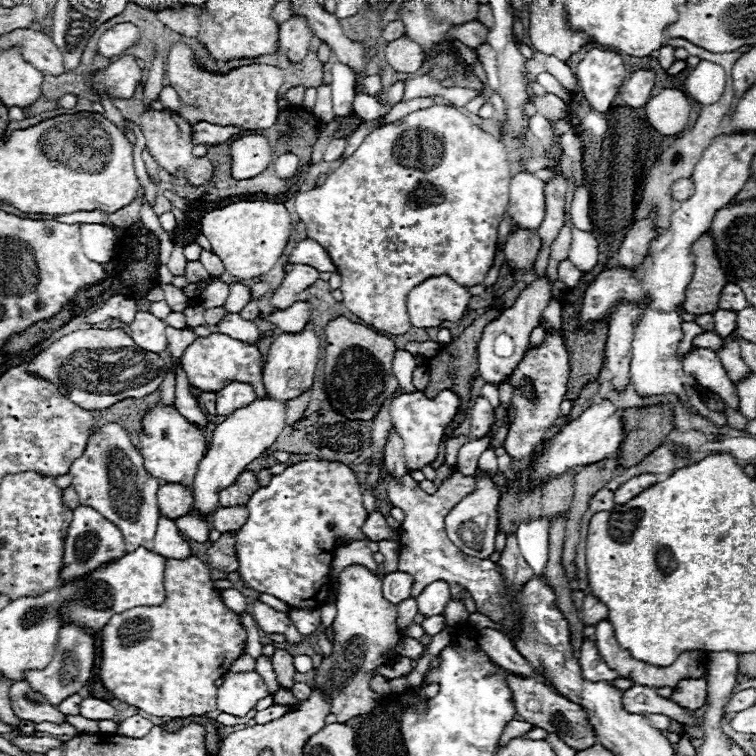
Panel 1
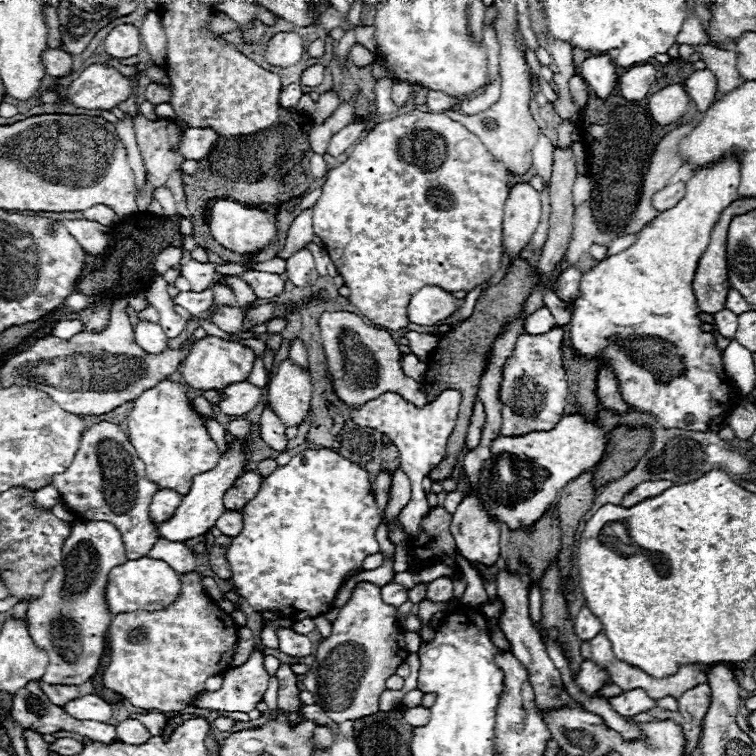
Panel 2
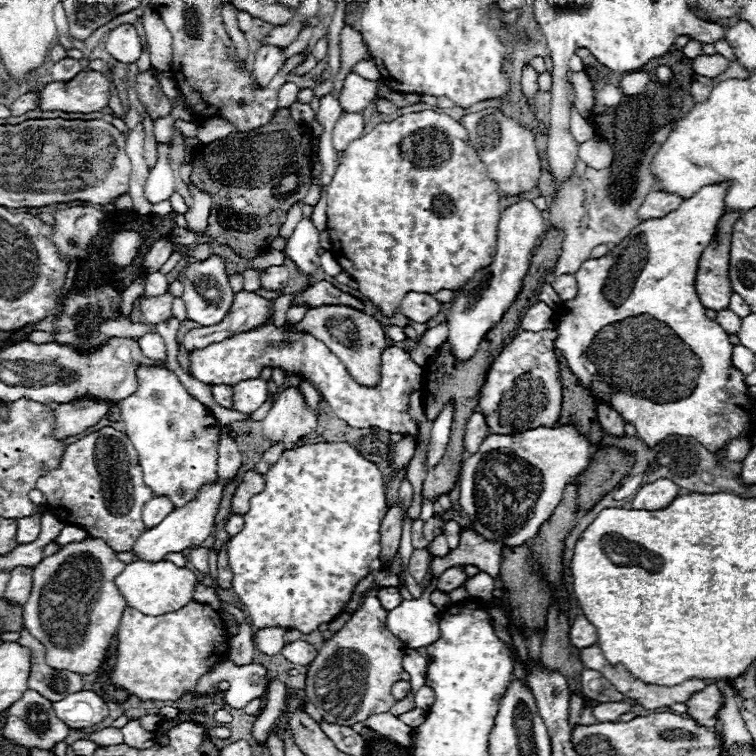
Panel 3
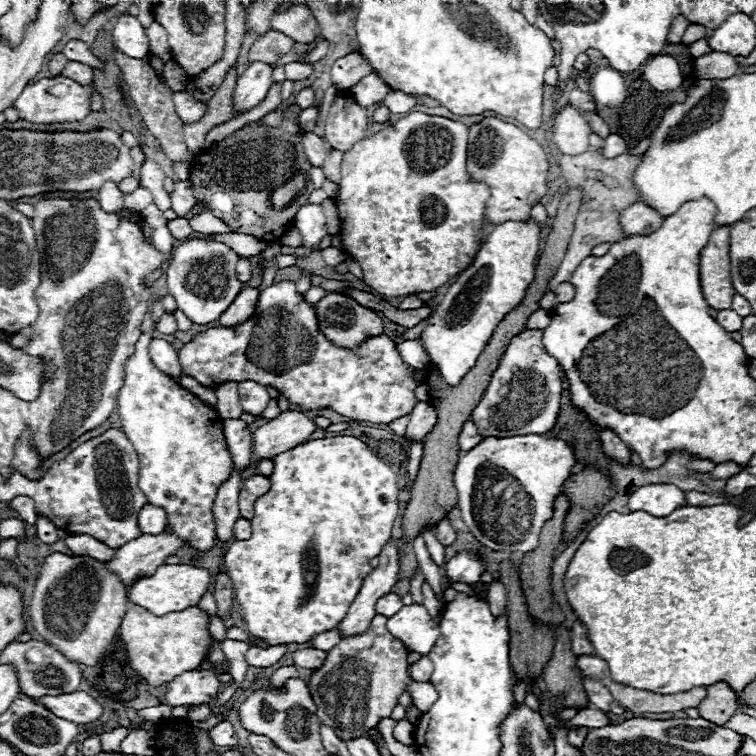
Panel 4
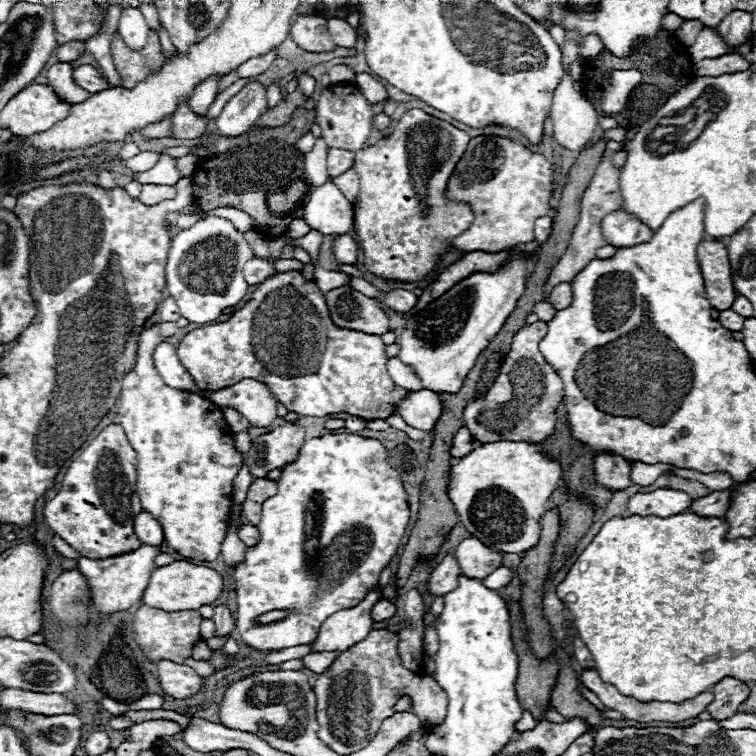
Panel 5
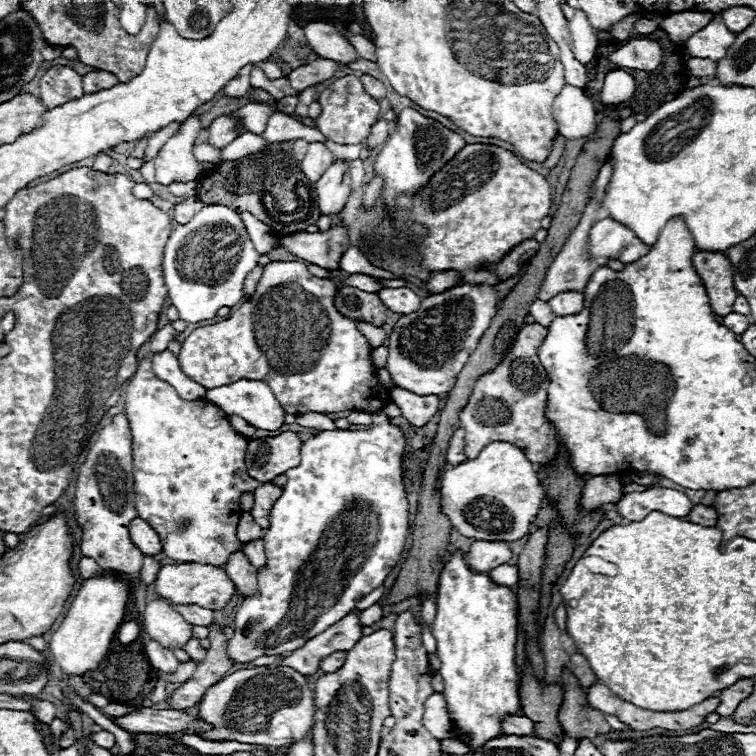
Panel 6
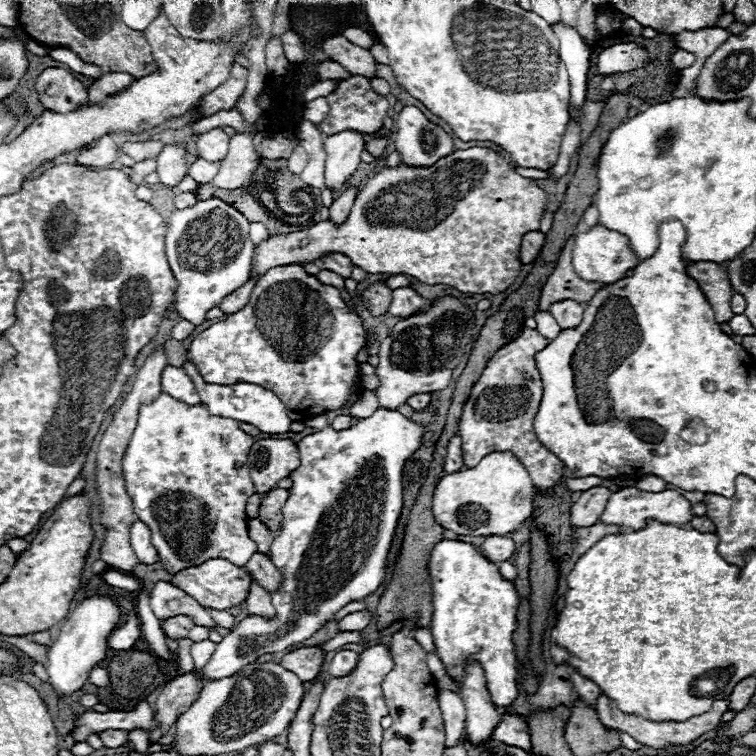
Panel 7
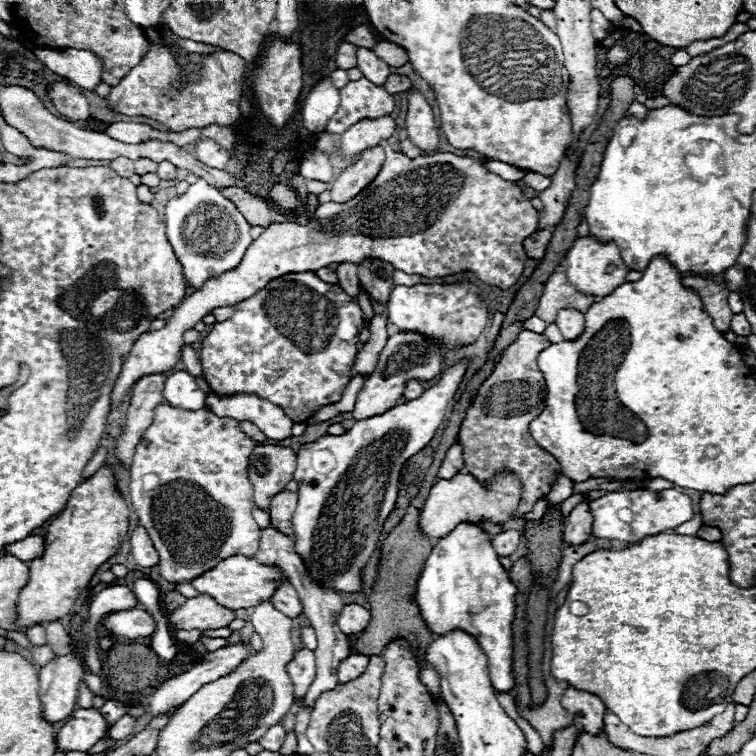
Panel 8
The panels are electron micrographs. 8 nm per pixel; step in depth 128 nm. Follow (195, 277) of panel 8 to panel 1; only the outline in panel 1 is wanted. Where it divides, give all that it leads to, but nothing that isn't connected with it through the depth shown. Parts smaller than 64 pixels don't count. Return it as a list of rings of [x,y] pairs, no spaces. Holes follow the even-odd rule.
[[[226,314],[218,324],[216,324],[218,332],[236,338],[240,342],[246,342],[250,346],[258,346],[258,342],[262,340],[262,332],[258,332],[258,328],[254,326],[254,322],[240,318],[238,314]]]

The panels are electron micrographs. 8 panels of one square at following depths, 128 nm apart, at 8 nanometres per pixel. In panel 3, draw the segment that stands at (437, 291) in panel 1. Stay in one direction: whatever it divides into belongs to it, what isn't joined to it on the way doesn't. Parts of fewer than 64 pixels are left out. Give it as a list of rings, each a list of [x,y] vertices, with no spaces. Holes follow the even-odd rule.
[[[410,292],[404,296],[400,304],[400,312],[412,322],[430,322],[440,310],[442,310],[442,304],[432,294],[426,294],[426,292],[424,294]]]

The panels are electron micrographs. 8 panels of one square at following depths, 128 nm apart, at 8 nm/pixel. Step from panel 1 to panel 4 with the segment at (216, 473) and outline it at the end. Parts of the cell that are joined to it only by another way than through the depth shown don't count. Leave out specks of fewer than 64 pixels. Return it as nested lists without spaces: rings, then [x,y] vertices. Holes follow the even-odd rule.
[[[166,526],[162,534],[142,534],[126,546],[120,546],[116,550],[116,558],[108,562],[108,568],[114,570],[126,586],[142,574],[154,574],[156,568],[182,546],[186,546],[186,542]]]

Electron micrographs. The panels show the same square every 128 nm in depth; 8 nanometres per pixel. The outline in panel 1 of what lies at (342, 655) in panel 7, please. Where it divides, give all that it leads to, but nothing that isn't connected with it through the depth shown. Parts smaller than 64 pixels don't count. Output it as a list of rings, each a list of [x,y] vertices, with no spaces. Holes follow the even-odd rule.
[[[256,600],[252,616],[266,634],[286,634],[288,642],[300,642],[300,638],[302,638],[302,634],[296,630],[296,626],[292,624],[288,614],[274,610],[260,600]]]

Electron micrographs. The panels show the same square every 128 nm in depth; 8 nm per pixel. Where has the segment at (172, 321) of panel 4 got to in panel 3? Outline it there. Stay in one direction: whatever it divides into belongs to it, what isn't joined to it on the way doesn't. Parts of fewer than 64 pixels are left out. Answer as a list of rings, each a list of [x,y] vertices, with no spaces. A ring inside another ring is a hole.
[[[166,290],[166,294],[162,294],[158,298],[150,298],[150,296],[142,294],[136,300],[136,306],[142,310],[146,322],[158,324],[158,322],[166,320],[168,316],[172,316],[172,298],[174,296],[170,294],[170,290]]]

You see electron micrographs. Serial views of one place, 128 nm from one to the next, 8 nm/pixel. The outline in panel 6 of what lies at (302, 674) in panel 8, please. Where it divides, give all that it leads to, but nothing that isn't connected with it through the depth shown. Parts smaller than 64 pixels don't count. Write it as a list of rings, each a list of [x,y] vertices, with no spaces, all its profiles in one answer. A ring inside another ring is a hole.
[[[350,612],[346,618],[338,620],[334,626],[326,628],[322,634],[310,638],[302,648],[294,650],[290,656],[282,658],[282,666],[290,666],[304,676],[318,670],[318,662],[338,650],[350,650],[362,638],[362,624],[358,622],[360,612]]]

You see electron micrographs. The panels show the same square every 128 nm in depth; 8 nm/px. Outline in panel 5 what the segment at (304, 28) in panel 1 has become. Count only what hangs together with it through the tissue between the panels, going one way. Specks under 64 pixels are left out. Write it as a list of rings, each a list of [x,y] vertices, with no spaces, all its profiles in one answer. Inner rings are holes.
[[[250,78],[244,88],[228,100],[216,126],[224,136],[240,136],[256,124],[258,116],[266,110],[266,104],[266,88],[258,80]]]

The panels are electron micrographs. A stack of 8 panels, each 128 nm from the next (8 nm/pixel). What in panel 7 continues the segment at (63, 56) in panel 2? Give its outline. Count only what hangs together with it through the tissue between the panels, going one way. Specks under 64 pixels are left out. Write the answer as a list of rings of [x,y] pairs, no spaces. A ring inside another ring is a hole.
[[[110,72],[110,74],[102,74],[98,80],[94,80],[94,84],[88,88],[88,94],[90,94],[90,100],[96,102],[96,100],[104,100],[106,96],[110,94],[116,94],[120,92],[122,88],[126,88],[128,84],[132,84],[134,78],[130,74],[124,74],[124,72]]]

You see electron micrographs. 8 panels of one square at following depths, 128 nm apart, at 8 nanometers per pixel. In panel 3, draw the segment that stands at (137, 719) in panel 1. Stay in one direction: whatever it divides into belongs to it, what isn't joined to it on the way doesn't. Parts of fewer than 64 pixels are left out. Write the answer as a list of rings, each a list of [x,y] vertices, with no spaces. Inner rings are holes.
[[[130,720],[126,726],[120,728],[122,730],[122,736],[124,736],[124,742],[130,746],[130,748],[138,748],[138,750],[144,750],[144,748],[150,748],[154,744],[154,732],[146,732],[138,720]]]

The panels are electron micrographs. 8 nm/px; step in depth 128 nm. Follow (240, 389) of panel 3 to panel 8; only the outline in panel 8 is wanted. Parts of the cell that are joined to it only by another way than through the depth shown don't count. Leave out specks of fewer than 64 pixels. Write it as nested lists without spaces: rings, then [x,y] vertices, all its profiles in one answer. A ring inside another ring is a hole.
[[[184,344],[184,348],[182,348],[182,362],[184,362],[186,372],[188,372],[190,376],[194,376],[194,378],[202,378],[200,358],[198,358],[198,354],[196,354],[188,344]],[[208,392],[206,408],[220,418],[248,420],[272,440],[286,440],[294,426],[280,406],[266,402],[266,398],[258,398],[258,394],[220,396],[216,392]]]

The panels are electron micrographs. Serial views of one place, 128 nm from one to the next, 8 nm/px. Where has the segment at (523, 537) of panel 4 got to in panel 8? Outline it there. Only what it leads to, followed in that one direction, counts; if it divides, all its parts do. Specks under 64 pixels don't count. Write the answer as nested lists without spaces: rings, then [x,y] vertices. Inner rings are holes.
[[[502,472],[500,476],[494,476],[490,484],[480,484],[472,474],[456,474],[450,480],[438,480],[430,488],[430,496],[426,498],[426,504],[420,514],[420,528],[428,538],[440,540],[448,532],[452,532],[462,522],[492,522],[492,524],[506,524],[510,518],[514,518],[518,504],[520,504],[522,484],[518,482],[516,474]]]

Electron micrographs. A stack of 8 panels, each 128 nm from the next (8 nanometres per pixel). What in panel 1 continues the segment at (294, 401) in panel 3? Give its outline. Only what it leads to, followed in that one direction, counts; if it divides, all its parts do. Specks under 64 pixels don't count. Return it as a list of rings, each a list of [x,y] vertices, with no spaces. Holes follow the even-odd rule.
[[[308,322],[298,334],[280,334],[272,344],[264,364],[264,386],[266,392],[276,396],[278,400],[292,400],[300,396],[306,388],[312,386],[316,364],[320,356],[320,338],[314,330],[314,324]]]

